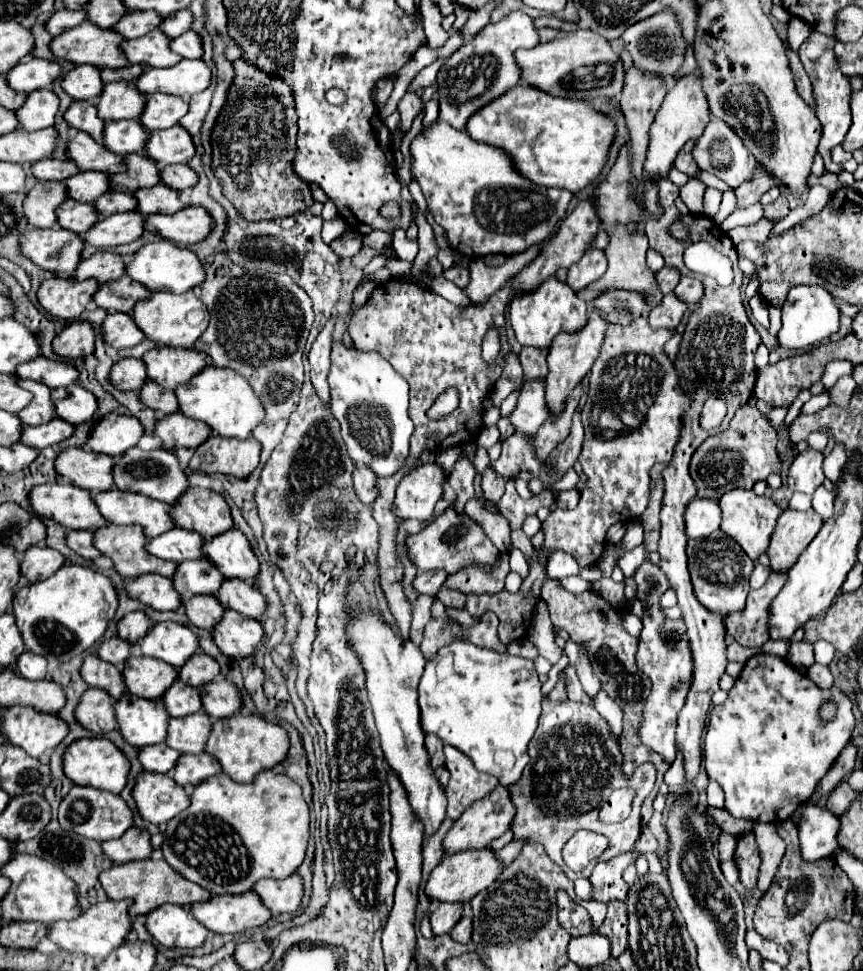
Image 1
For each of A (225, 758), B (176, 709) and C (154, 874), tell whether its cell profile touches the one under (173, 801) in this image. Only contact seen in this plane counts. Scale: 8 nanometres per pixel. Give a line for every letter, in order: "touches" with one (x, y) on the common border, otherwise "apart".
A: apart
B: apart
C: apart

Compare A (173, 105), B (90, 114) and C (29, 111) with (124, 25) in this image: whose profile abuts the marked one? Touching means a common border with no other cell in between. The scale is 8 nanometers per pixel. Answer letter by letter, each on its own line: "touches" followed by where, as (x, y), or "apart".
A: apart
B: apart
C: apart

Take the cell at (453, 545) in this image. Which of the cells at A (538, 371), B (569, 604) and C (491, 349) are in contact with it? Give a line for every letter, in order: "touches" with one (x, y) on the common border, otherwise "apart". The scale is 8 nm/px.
A: apart
B: apart
C: apart

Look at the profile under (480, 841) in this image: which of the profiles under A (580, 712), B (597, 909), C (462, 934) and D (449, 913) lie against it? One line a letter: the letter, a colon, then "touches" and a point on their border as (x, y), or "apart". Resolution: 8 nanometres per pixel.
A: touches (513, 807)
B: apart
C: apart
D: apart

